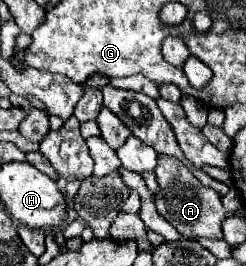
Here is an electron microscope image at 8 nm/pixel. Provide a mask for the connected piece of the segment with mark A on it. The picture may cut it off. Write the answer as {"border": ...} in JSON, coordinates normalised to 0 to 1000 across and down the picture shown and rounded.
{"border":[[[687,583],[638,590],[630,665],[646,688],[646,711],[630,726],[630,771],[654,816],[671,816],[752,898],[785,898],[785,891],[898,898],[907,891],[898,823],[923,816],[923,793],[907,786],[898,741],[882,718],[817,695],[728,598]]]}

